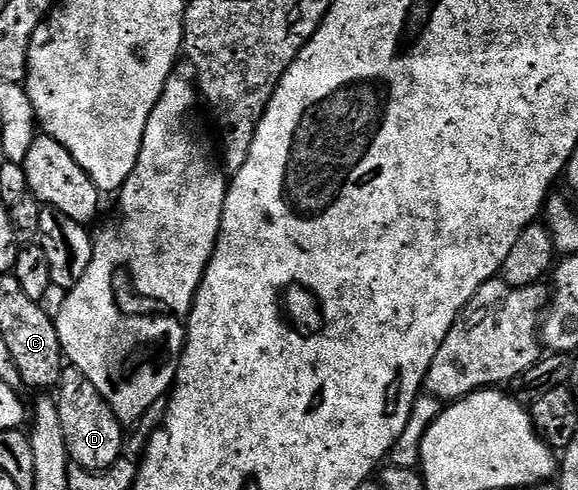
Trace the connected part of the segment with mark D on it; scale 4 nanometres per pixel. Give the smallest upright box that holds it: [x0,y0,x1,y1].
[58,365,125,470]

